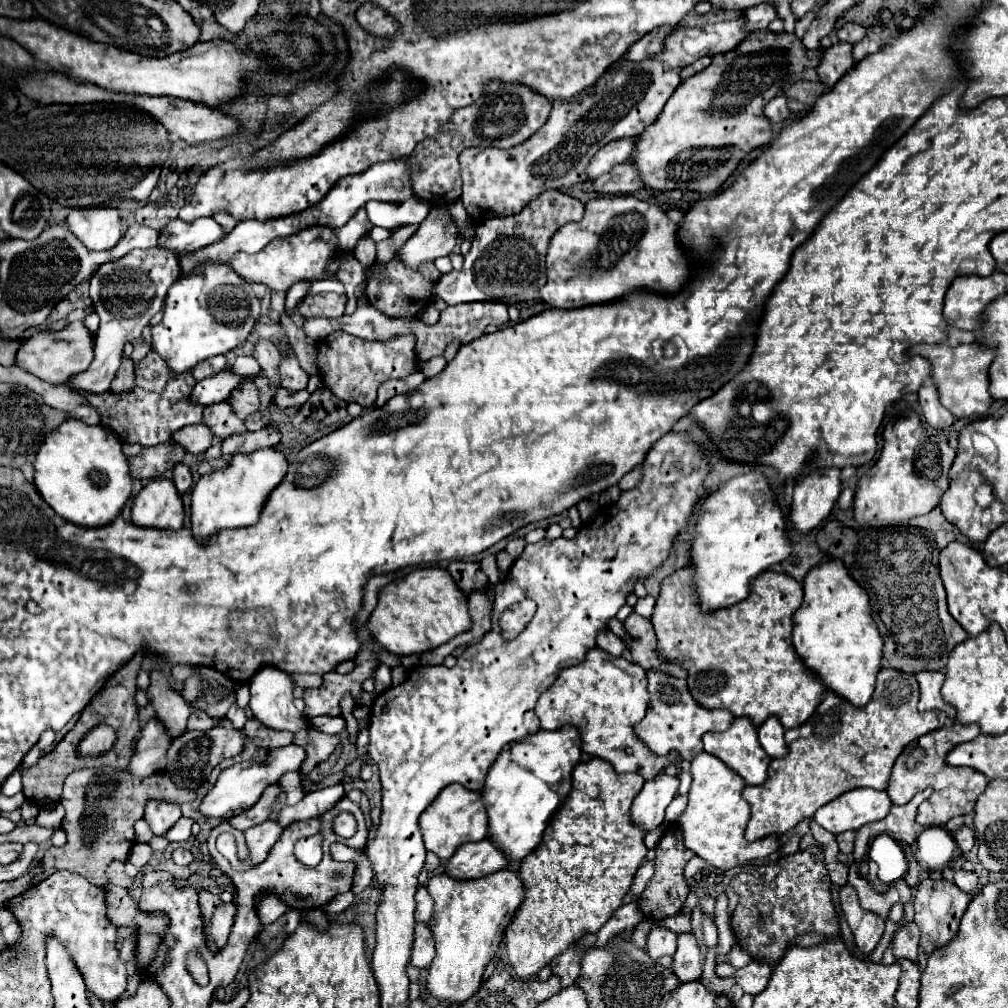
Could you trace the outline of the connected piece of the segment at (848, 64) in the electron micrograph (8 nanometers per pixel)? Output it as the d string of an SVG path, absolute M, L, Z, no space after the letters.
M837 42L823 52L821 62L817 66L817 76L827 88L833 88L851 68L853 68L851 46L845 42Z

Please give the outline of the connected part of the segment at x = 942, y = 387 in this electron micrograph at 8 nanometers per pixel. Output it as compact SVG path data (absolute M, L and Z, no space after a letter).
M979 342L961 344L955 348L947 344L917 344L911 346L907 354L923 356L931 362L931 378L939 392L939 400L955 418L979 418L989 410L993 402L989 394L989 364L995 356L989 348L983 348Z

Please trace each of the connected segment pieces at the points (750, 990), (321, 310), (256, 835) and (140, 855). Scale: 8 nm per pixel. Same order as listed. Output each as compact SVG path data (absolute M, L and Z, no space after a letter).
M749 962L747 966L735 970L735 982L747 992L747 994L759 994L765 990L769 978L771 978L773 968L769 964L759 964L759 962Z
M321 292L321 294L309 294L303 298L301 304L297 304L297 312L303 318L323 316L323 318L339 318L345 312L347 296L339 296L333 292Z
M267 820L259 826L253 826L253 828L245 830L249 858L243 860L243 862L233 862L233 868L243 872L247 868L253 868L253 866L261 864L267 858L269 848L273 848L277 838L281 836L281 832L283 832L283 828L279 828L279 824L275 824L273 820Z
M135 844L131 848L131 854L129 854L129 862L135 864L137 868L143 868L147 864L147 860L151 858L151 848L147 844Z

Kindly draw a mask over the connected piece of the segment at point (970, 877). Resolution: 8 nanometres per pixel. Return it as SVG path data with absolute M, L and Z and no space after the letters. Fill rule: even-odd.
M955 870L955 884L967 894L975 894L975 890L979 888L979 876L975 872Z

